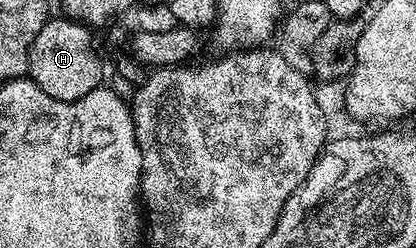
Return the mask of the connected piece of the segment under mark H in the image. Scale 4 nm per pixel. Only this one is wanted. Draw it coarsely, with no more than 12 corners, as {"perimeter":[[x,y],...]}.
{"perimeter":[[51,17],[27,75],[70,103],[102,84],[90,28]]}

